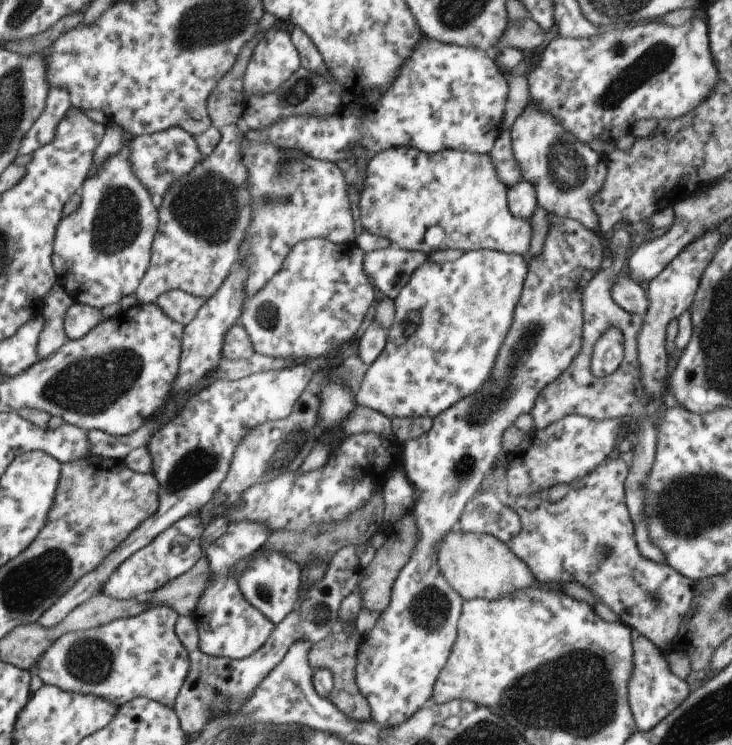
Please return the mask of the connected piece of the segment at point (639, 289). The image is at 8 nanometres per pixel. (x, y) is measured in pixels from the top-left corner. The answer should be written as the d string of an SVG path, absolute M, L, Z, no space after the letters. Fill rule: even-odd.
M626 274L618 275L610 287L612 298L624 311L645 315L649 307L646 287Z

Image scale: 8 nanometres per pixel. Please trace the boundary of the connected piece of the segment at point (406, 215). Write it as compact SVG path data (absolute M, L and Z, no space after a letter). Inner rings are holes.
M398 147L392 148L392 150L377 152L376 155L374 155L374 158L370 160L367 168L368 170L366 170L365 177L363 178L363 187L361 188L359 202L362 222L361 226L363 227L363 230L378 235L379 237L390 239L392 246L398 246L401 249L409 251L420 251L427 254L431 254L436 250L452 248L454 250L458 249L463 251L490 249L505 253L516 253L525 257L528 256L530 239L532 238L532 226L530 225L530 221L519 219L510 212L509 204L507 202L507 188L498 178L495 164L490 156L454 149L444 149L437 153L428 154L410 147Z

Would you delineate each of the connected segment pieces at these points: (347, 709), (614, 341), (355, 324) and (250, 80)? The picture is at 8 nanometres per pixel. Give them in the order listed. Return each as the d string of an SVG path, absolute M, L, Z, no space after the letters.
M335 629L320 642L314 643L308 653L309 665L314 669L329 668L333 674L333 690L328 700L343 712L348 718L358 722L371 720L371 708L366 697L357 687L357 650L362 636L356 630L354 633L346 633L344 630Z
M616 327L608 329L603 336L596 341L591 354L592 375L608 377L613 373L624 358L623 334Z
M323 238L299 242L288 253L280 270L255 294L245 299L240 322L258 354L274 358L318 358L336 354L364 322L364 316L374 302L374 288L363 267L363 251L356 241L336 244Z
M270 28L266 34L255 44L253 53L248 61L243 87L246 99L252 95L265 95L277 91L285 80L300 68L300 57L290 39L290 32L284 28Z

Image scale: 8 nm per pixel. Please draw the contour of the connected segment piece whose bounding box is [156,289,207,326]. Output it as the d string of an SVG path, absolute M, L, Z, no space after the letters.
M173 289L164 292L164 294L156 300L156 304L158 304L171 319L185 326L194 320L200 307L206 301L206 299L188 294L182 289Z

